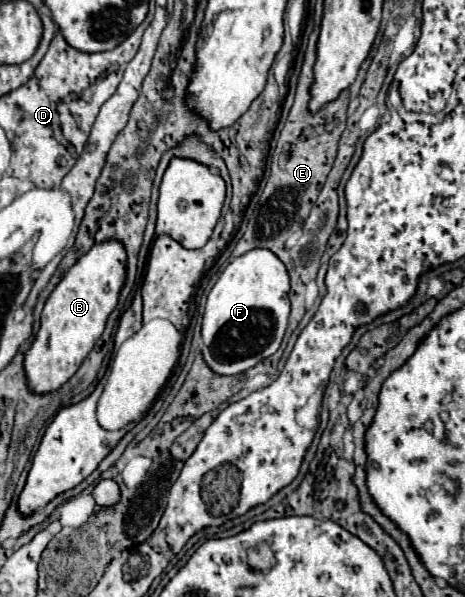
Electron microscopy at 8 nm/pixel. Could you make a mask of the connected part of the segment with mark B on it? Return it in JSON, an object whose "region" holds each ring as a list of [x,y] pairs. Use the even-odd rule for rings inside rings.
{"region":[[[119,240],[101,242],[85,252],[63,276],[45,302],[41,328],[25,354],[25,372],[29,388],[47,394],[65,384],[91,352],[105,330],[109,314],[115,310],[119,292],[127,278],[127,252]]]}

